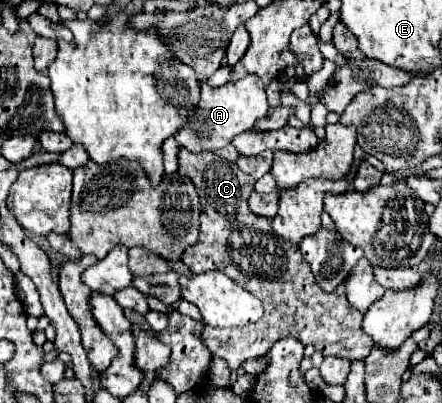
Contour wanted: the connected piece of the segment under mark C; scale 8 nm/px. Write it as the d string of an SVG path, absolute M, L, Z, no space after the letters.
M180 149L178 159L178 173L192 179L202 205L198 241L184 251L180 261L192 273L212 269L222 271L242 289L254 293L264 305L264 315L258 319L258 323L238 329L204 327L202 339L208 349L216 357L226 359L232 371L236 371L248 359L264 357L270 347L284 337L294 337L304 347L314 345L324 355L344 357L350 361L368 357L372 339L362 331L364 315L348 307L344 283L334 293L322 293L314 281L310 265L298 253L298 247L286 245L284 239L270 233L272 219L250 213L248 195L252 193L256 181L216 153L194 155L186 149Z

